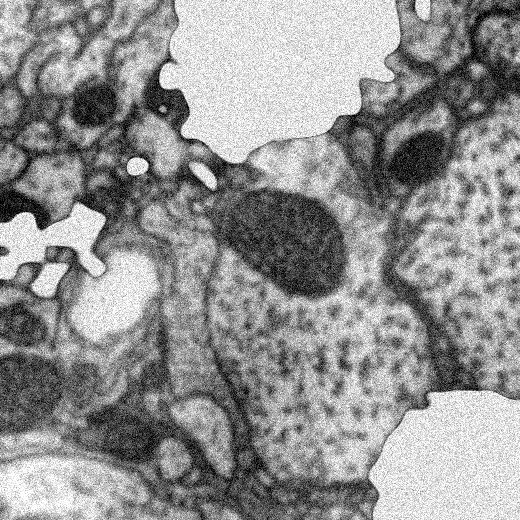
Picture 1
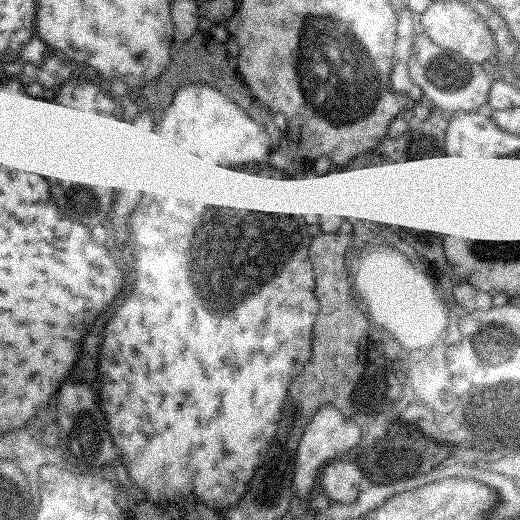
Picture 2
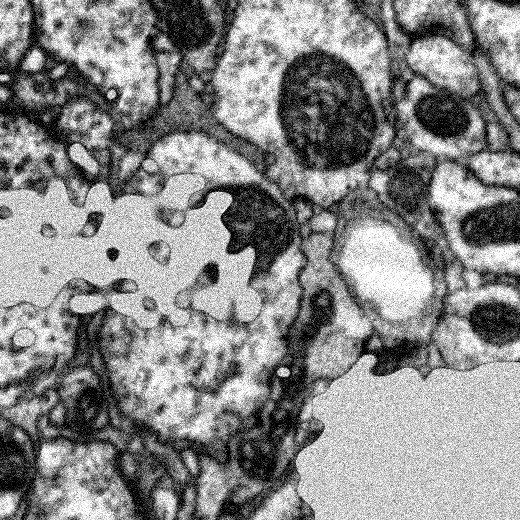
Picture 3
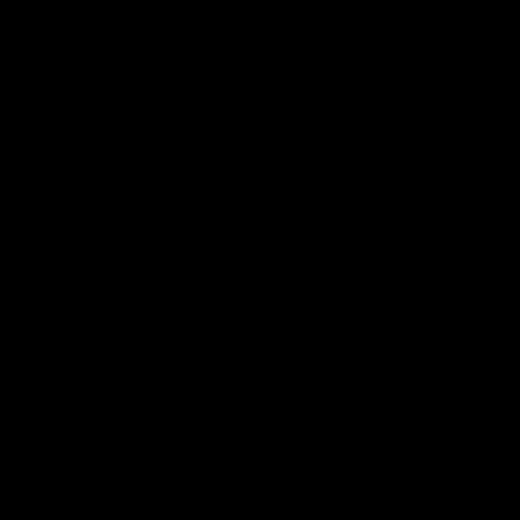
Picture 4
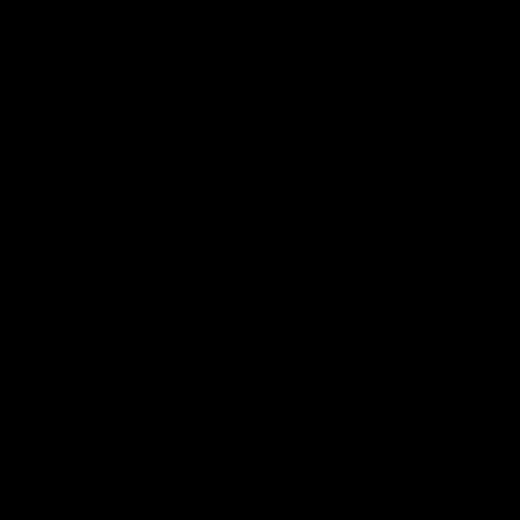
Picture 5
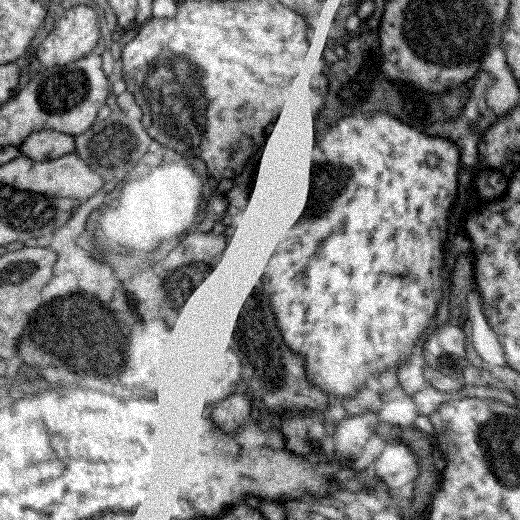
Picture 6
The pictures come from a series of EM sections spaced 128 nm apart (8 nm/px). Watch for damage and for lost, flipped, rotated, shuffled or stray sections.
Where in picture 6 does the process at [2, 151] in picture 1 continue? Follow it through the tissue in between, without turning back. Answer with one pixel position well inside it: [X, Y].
[42, 145]

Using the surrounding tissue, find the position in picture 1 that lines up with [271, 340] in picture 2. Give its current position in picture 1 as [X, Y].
[257, 321]

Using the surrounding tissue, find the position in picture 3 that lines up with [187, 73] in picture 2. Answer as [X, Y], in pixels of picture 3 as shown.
[176, 125]

